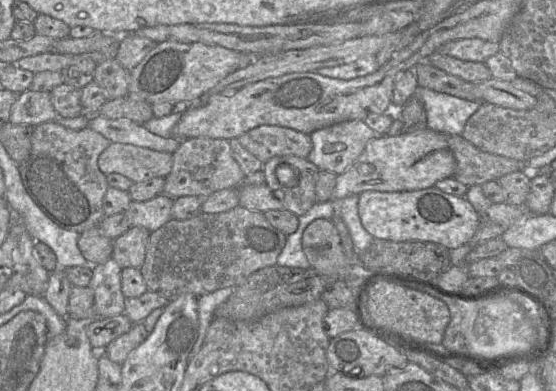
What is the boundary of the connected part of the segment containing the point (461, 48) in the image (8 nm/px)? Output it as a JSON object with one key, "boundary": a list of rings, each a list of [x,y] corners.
{"boundary":[[[478,38],[450,41],[437,49],[443,55],[471,62],[485,62],[500,52],[500,42],[489,42]]]}

